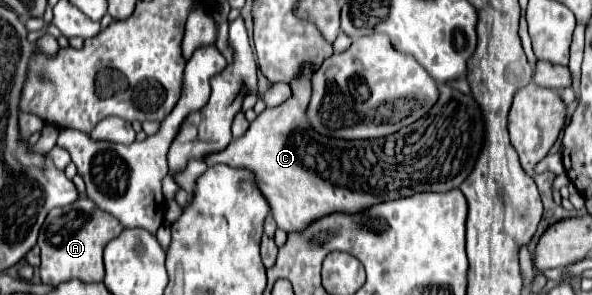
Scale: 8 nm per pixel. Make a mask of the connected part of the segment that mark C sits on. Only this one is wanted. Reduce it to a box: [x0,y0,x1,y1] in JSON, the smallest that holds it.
[205,63,485,233]

